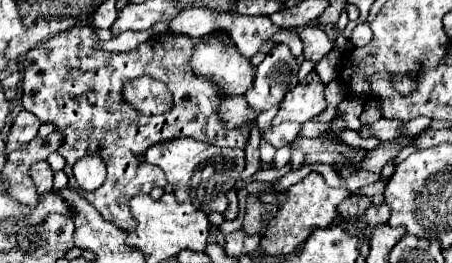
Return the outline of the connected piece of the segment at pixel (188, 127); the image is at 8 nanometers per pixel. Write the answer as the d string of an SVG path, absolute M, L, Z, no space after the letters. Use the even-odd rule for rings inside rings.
M81 25L63 31L31 49L23 61L23 107L41 121L55 123L57 133L63 135L59 153L67 159L63 171L69 175L69 189L87 199L107 221L129 231L135 225L127 199L141 193L151 193L153 187L167 185L162 169L145 163L143 155L147 147L177 137L193 137L215 147L245 147L247 131L223 129L217 119L221 95L211 81L191 73L187 61L199 39L163 33L153 35L129 53L99 51L95 49L97 41L99 37L95 31ZM143 75L159 79L169 87L175 99L175 107L169 113L145 117L123 101L123 83ZM85 155L99 155L107 167L107 179L95 191L83 191L73 175L73 165Z

